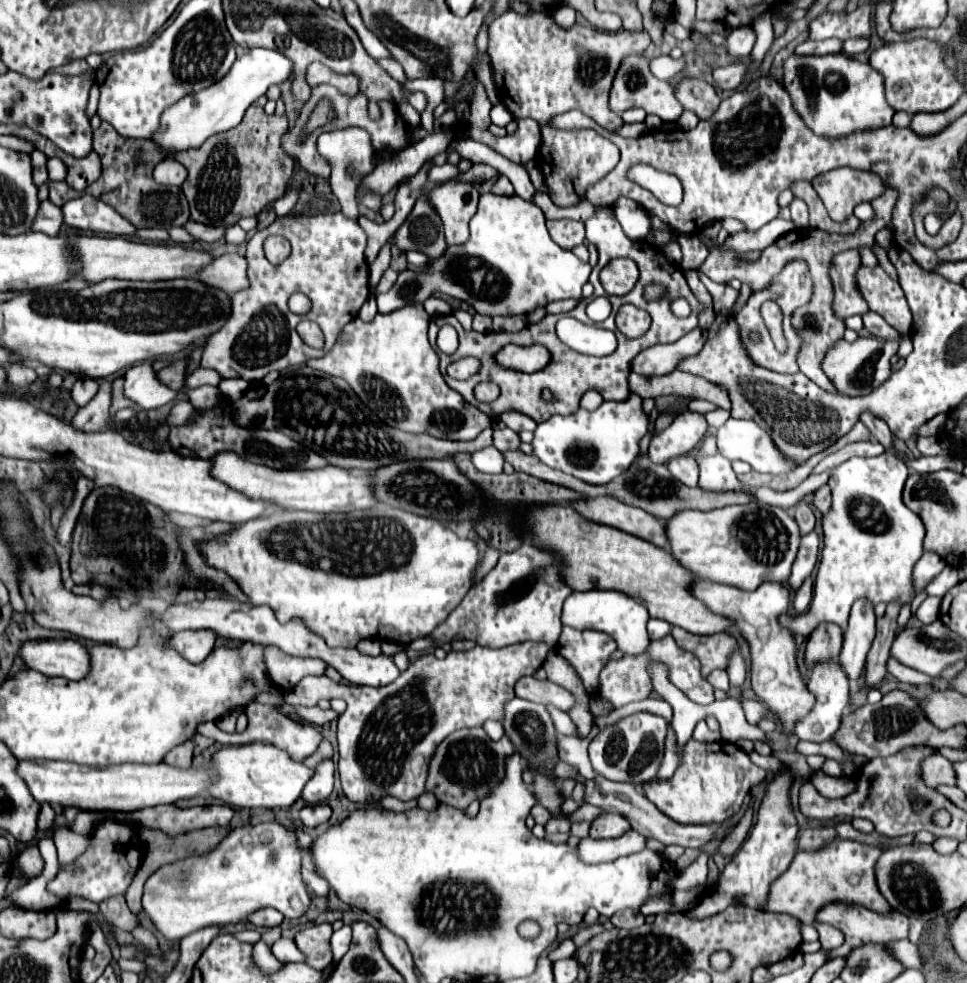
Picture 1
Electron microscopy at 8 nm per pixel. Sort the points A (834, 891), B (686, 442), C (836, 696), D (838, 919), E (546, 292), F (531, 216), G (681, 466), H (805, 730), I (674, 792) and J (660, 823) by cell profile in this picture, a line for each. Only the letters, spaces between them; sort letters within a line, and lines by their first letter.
A
B
C H
D
E F
G
I
J

